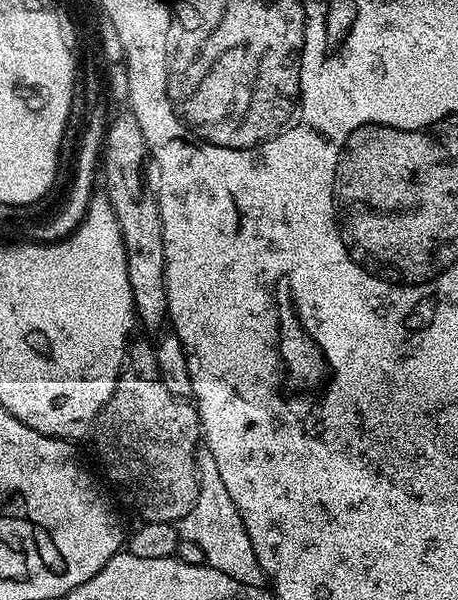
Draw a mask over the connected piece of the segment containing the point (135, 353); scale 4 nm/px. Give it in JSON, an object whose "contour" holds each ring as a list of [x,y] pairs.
{"contour":[[[133,339],[128,345],[126,363],[121,371],[110,402],[98,414],[94,425],[96,452],[104,463],[104,472],[112,484],[117,484],[128,495],[132,508],[144,522],[166,522],[176,524],[194,506],[200,489],[200,478],[196,475],[196,450],[201,447],[200,416],[195,403],[170,394],[162,386],[158,374],[156,349],[151,343]]]}

